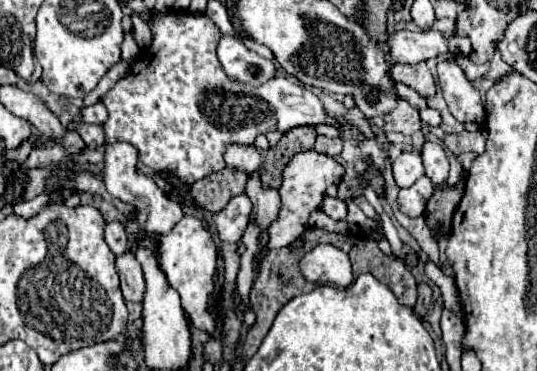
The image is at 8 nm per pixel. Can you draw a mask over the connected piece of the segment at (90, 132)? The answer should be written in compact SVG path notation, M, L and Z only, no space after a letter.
M82 123L80 125L80 135L82 135L82 141L88 147L98 147L98 145L104 145L106 143L106 133L104 133L104 127L102 125Z

